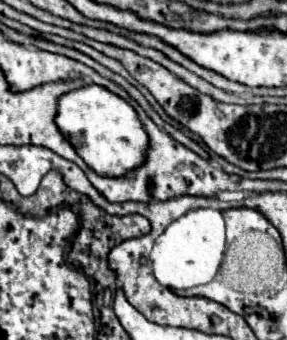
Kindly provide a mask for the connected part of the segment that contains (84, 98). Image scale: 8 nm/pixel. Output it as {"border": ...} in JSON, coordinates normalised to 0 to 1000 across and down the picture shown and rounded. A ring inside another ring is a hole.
{"border":[[[314,247],[209,282],[195,312],[195,371],[237,400],[237,418],[279,447],[279,465],[348,518],[432,518],[502,476],[516,394],[481,335],[439,294],[362,253]]]}

